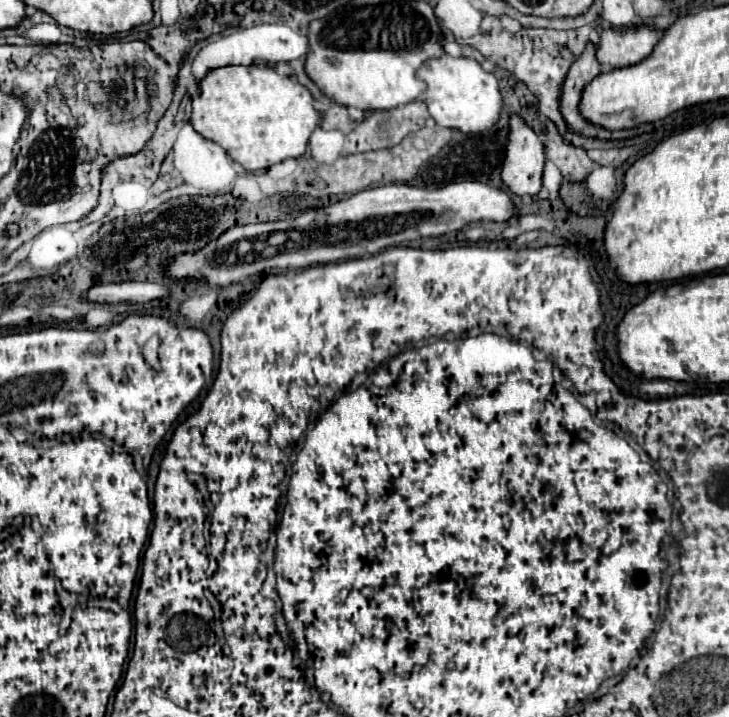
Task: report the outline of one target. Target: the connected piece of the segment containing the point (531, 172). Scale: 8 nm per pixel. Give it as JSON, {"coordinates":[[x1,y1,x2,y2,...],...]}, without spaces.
{"coordinates":[[511,116,505,170,501,170,505,186,515,196,535,196,543,184,545,162,545,148,537,134,519,116]]}

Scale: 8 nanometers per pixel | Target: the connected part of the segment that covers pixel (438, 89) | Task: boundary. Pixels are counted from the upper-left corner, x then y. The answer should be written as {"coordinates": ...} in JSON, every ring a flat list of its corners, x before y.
{"coordinates":[[443,54,439,60,427,60,419,68,417,76,427,82,425,104,431,118,445,128,459,130,463,134,477,134,493,128,503,110,503,98,499,92,499,82,495,74,485,72,477,60,471,58,453,58]]}

